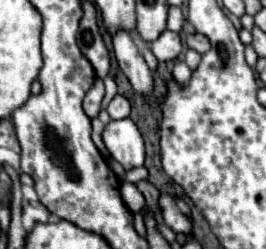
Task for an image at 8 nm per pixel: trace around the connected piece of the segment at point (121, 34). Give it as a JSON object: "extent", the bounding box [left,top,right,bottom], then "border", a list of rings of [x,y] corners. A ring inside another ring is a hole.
{"extent":[113,30,153,94],"border":[[[117,30],[113,34],[113,48],[115,48],[115,58],[123,74],[129,78],[131,86],[139,94],[149,94],[153,90],[151,70],[147,68],[143,56],[139,54],[133,34],[129,30]]]}

